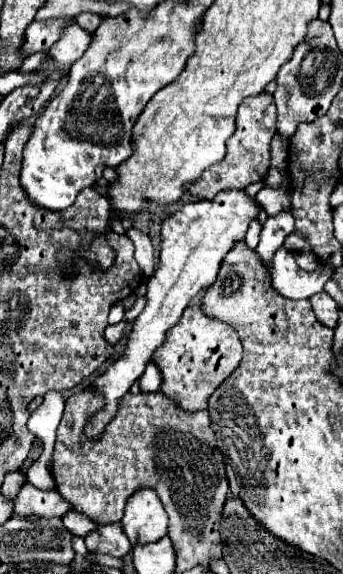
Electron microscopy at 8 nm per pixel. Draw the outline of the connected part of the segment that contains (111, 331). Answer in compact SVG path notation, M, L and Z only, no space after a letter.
M119 322L119 324L115 324L115 326L107 326L105 332L103 332L103 336L107 336L107 342L109 342L109 344L115 344L115 342L119 342L119 340L123 338L125 328L127 328L125 322Z

